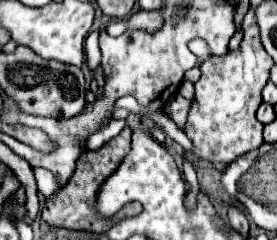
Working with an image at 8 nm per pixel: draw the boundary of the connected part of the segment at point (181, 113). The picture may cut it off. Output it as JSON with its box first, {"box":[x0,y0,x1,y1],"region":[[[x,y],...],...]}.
{"box":[165,94,191,128],"region":[[[177,94],[177,96],[167,104],[165,112],[175,120],[175,124],[177,124],[179,128],[185,128],[189,106],[191,106],[191,102],[189,102],[189,100],[185,100],[181,94]]]}

